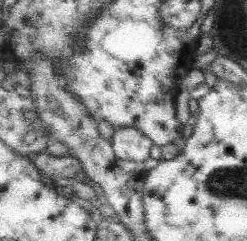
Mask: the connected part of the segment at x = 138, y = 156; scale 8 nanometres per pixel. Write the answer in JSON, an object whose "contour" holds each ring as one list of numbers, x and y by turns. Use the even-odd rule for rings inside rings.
{"contour":[[135,127,115,128,111,142,119,158,137,162,150,159,150,149,155,144,150,137]]}

